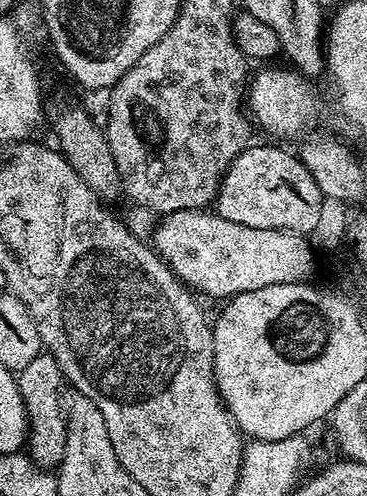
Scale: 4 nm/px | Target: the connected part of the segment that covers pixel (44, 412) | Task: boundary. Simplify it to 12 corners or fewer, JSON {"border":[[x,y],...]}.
{"border":[[31,358],[16,378],[27,455],[56,469],[67,446],[61,368]]}

